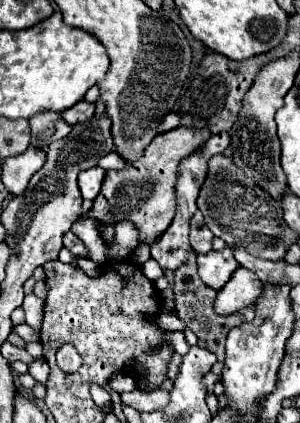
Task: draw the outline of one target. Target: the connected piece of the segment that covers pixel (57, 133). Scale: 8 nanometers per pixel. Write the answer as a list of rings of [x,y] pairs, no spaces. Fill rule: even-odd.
[[[52,110],[44,114],[36,114],[36,118],[30,118],[32,126],[32,146],[46,150],[50,142],[62,140],[70,134],[70,126],[64,122],[62,114],[56,114]]]

